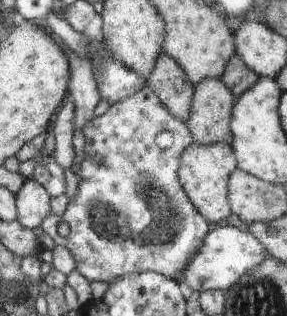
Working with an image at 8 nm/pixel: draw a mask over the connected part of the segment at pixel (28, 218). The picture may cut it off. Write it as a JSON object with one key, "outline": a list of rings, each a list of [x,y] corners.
{"outline":[[[25,179],[16,194],[16,221],[25,228],[35,229],[50,215],[51,197],[35,179]]]}

